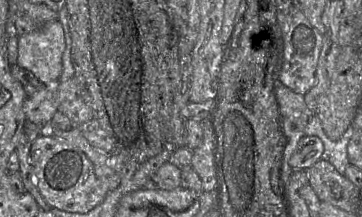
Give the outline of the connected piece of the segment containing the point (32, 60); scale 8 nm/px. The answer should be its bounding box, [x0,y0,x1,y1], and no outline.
[16,20,65,85]

